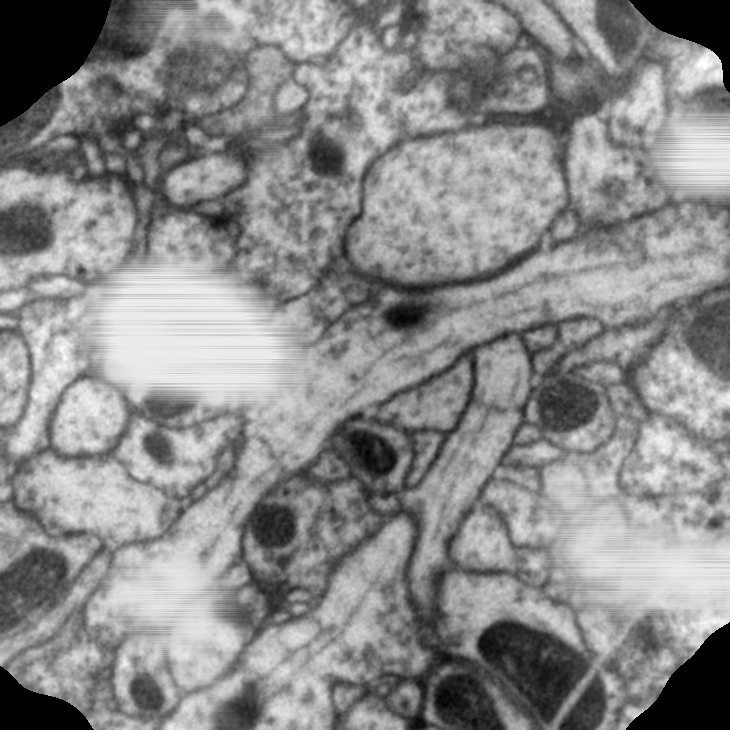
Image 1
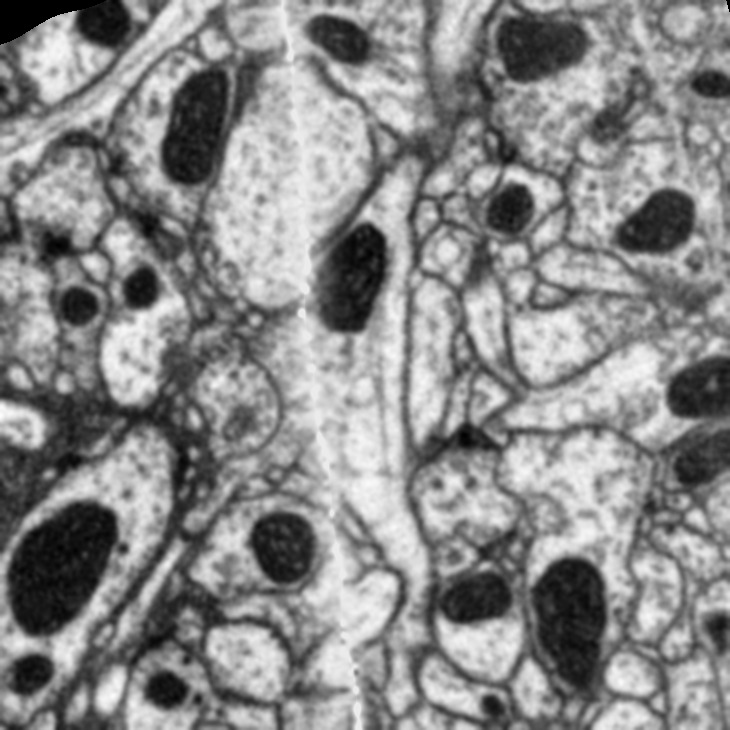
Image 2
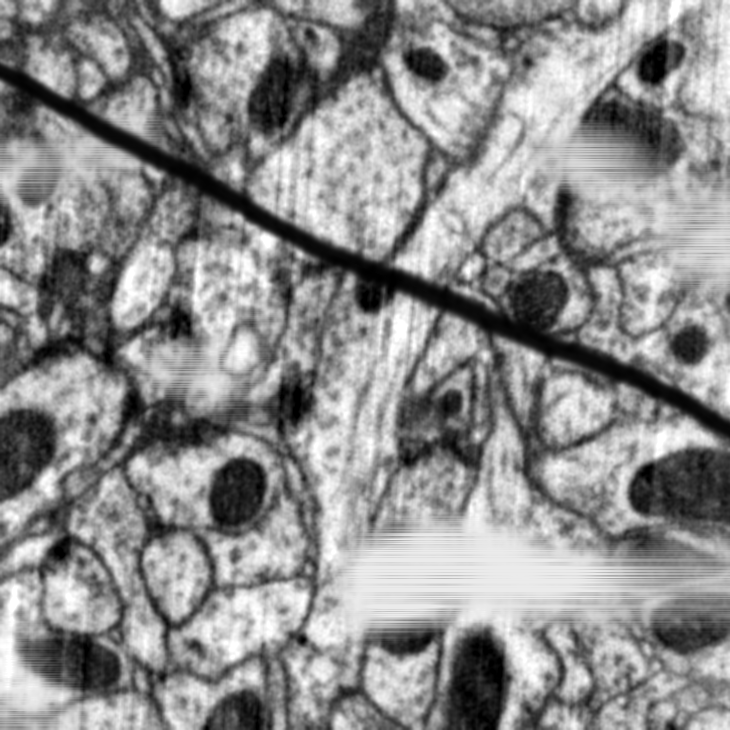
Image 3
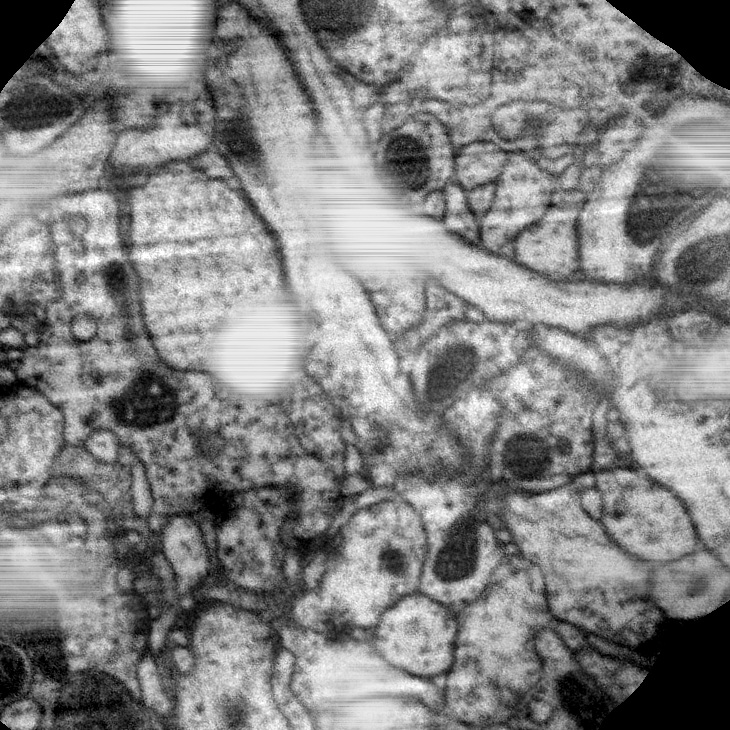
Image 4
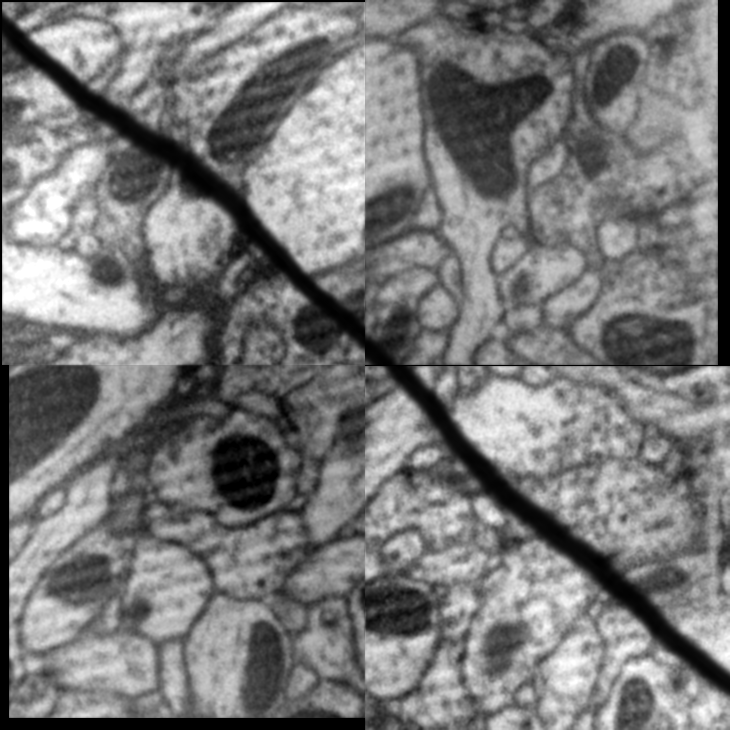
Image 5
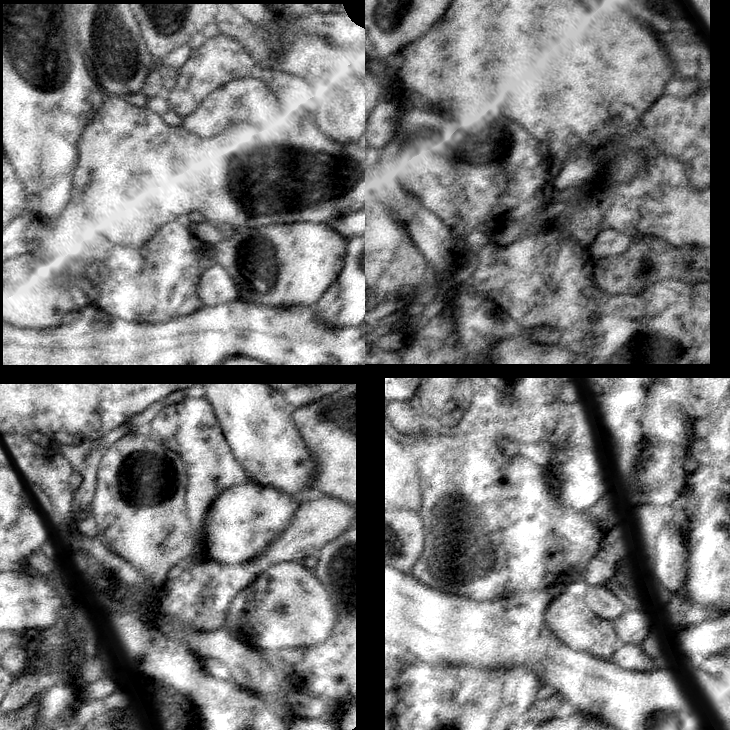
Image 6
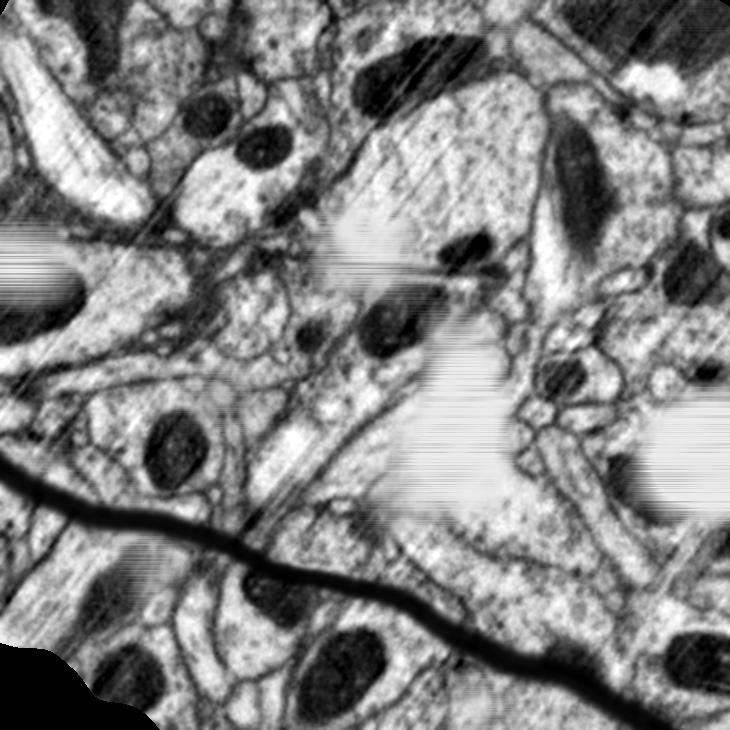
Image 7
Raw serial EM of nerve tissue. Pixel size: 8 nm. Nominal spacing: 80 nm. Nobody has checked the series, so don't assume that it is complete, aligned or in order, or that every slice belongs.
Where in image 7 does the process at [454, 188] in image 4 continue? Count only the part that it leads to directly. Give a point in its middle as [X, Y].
[579, 420]

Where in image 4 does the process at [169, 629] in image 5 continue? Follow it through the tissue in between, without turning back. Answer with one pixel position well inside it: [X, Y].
[416, 635]

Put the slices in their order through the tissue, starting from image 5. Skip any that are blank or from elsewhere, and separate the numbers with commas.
5, 7, 2, 6, 3, 1, 4

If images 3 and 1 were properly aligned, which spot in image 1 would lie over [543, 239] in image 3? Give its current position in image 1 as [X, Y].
[605, 360]

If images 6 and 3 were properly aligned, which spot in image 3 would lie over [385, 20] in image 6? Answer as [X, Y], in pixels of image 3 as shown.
[418, 58]

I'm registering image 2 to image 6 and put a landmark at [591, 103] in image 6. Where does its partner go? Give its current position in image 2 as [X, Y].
[239, 245]

